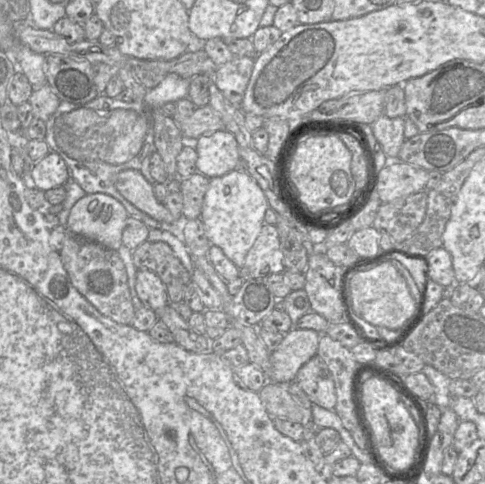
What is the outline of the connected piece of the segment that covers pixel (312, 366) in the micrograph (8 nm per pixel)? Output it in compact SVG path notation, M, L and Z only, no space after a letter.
M315 355L297 372L295 381L312 404L334 410L337 397L333 377L323 360Z

